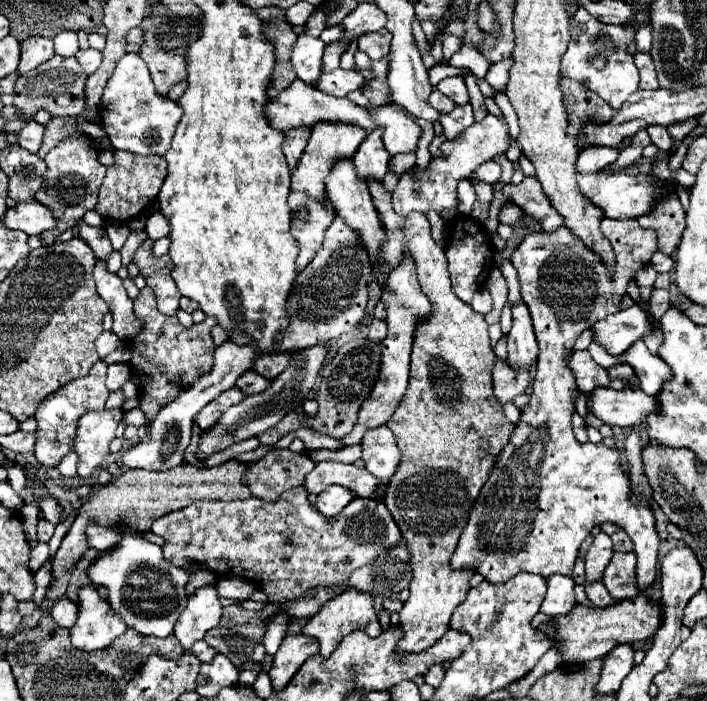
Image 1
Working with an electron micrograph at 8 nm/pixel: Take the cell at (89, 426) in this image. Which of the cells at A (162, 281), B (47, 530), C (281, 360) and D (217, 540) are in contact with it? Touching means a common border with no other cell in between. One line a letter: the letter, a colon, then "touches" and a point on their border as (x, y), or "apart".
A: apart
B: apart
C: apart
D: apart

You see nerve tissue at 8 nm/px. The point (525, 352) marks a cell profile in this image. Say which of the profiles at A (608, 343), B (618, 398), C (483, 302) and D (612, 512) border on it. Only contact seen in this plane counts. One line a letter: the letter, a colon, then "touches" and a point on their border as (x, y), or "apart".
A: apart
B: apart
C: apart
D: touches (532, 327)

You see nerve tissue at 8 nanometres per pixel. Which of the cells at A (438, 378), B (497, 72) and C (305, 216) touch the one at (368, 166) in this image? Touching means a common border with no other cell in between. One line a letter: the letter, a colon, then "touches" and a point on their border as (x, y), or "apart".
A: touches (374, 179)
B: apart
C: apart

